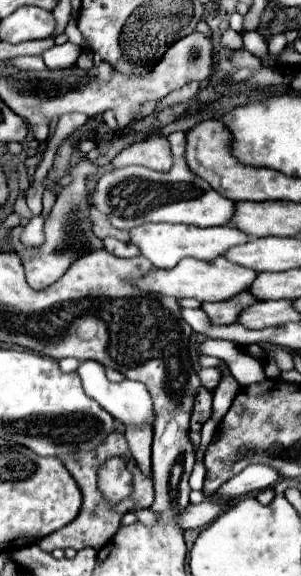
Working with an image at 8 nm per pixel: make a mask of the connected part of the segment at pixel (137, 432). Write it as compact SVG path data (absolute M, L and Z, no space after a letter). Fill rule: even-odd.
M127 426L125 430L131 458L143 474L151 474L151 440L153 430L149 426Z

